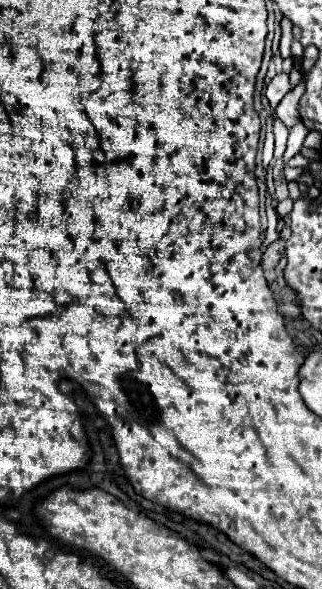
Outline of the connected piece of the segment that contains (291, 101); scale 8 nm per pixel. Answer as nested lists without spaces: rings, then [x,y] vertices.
[[[298,83],[290,93],[286,93],[282,97],[282,101],[276,107],[276,117],[286,125],[286,127],[294,127],[296,123],[300,123],[300,115],[298,115],[298,101],[304,93],[304,83]]]

